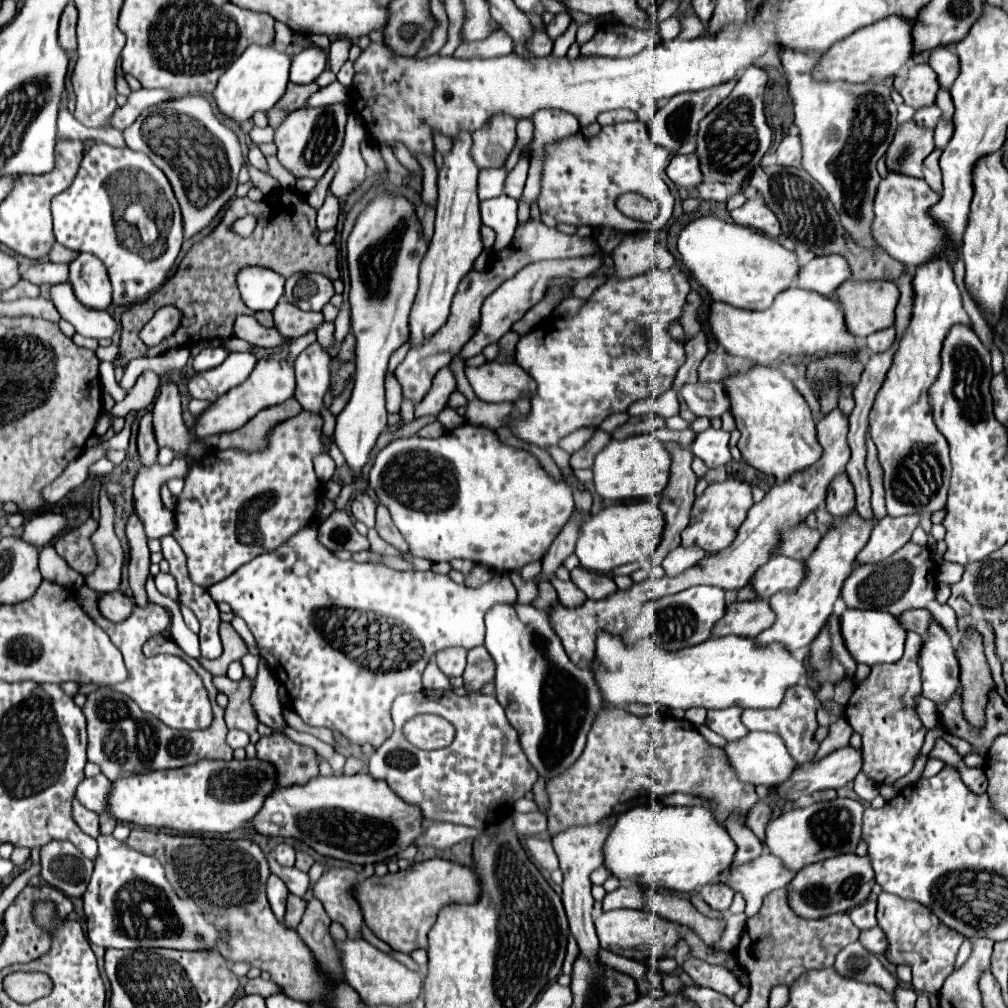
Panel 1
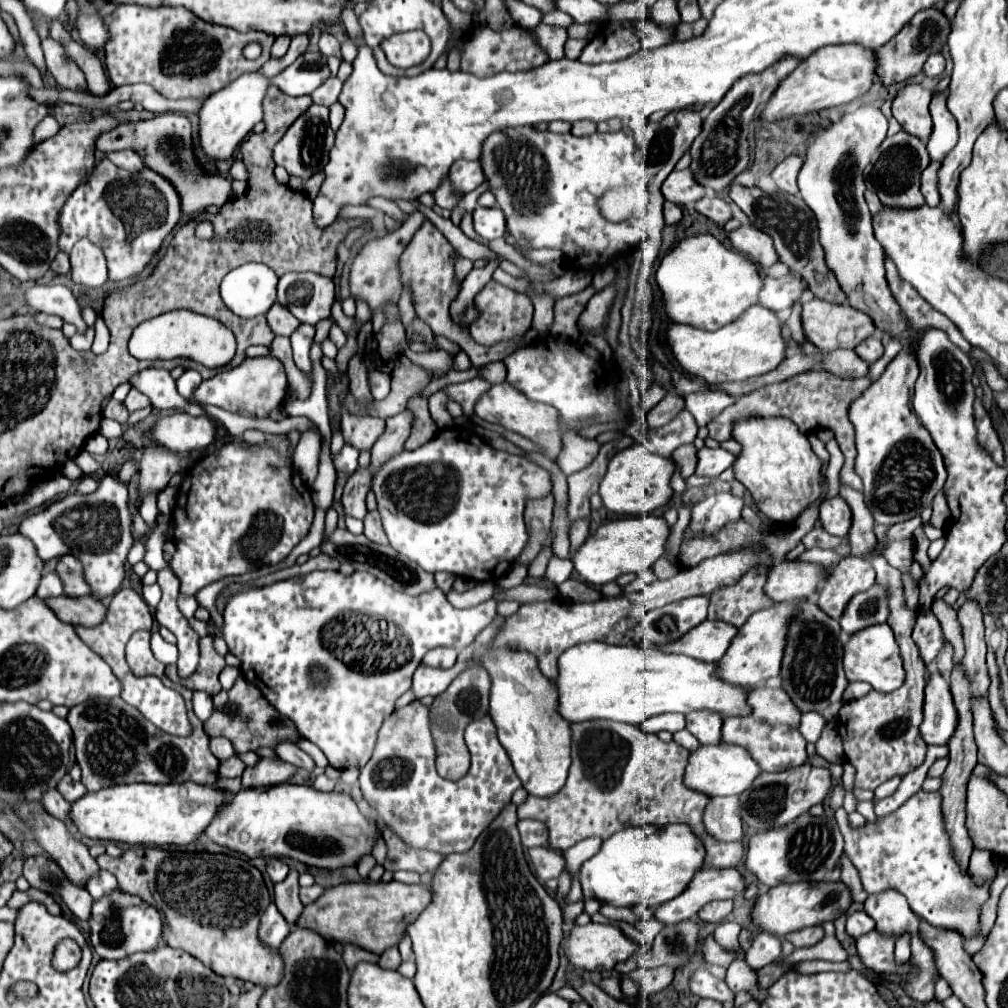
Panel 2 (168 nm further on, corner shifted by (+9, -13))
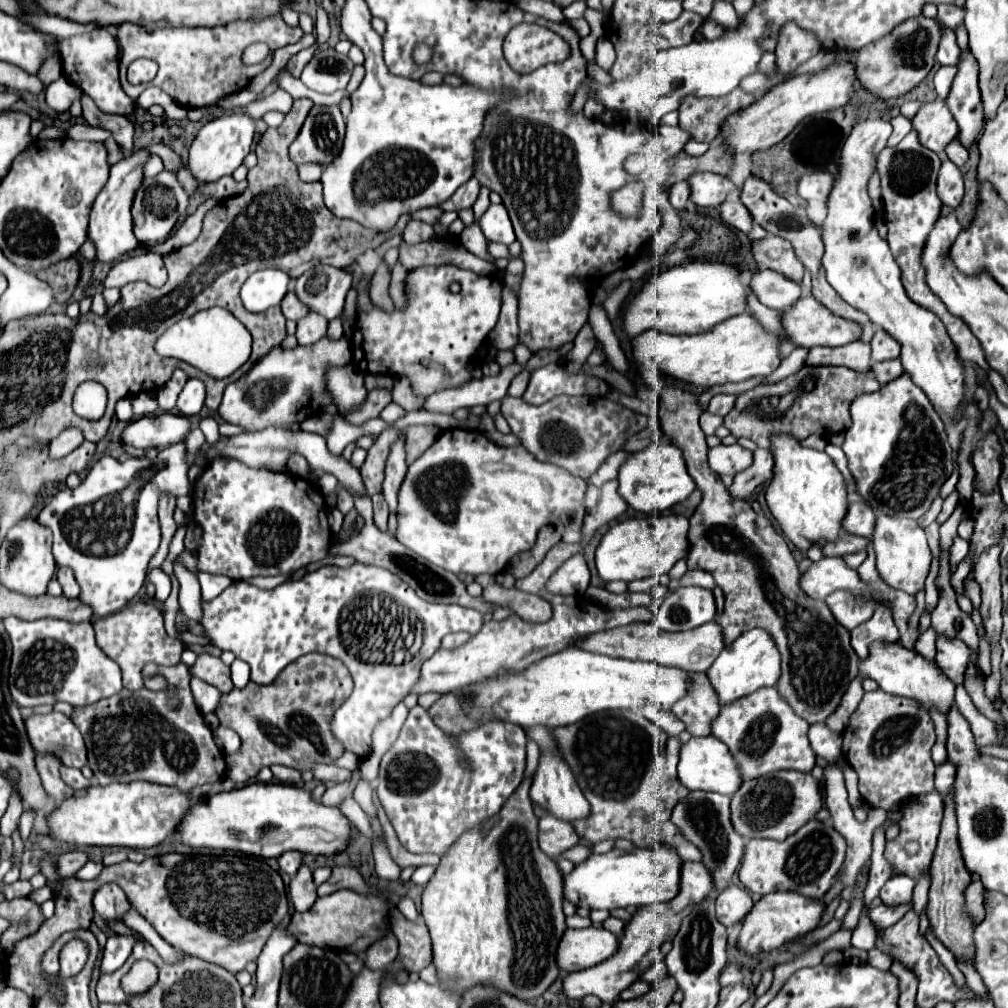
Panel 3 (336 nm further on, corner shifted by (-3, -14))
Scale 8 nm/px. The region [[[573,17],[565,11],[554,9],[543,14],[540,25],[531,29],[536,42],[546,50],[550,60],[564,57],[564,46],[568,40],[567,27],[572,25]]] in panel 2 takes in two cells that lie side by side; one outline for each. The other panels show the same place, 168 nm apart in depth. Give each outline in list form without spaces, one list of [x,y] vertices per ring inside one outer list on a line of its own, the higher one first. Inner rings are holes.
[[[554,9],[546,14],[543,14],[542,24],[547,24],[550,26],[560,26],[562,28],[567,28],[572,25],[573,17],[568,15],[565,11]]]
[[[542,24],[531,29],[536,42],[546,50],[550,60],[559,60],[564,57],[564,46],[568,40],[567,28]]]

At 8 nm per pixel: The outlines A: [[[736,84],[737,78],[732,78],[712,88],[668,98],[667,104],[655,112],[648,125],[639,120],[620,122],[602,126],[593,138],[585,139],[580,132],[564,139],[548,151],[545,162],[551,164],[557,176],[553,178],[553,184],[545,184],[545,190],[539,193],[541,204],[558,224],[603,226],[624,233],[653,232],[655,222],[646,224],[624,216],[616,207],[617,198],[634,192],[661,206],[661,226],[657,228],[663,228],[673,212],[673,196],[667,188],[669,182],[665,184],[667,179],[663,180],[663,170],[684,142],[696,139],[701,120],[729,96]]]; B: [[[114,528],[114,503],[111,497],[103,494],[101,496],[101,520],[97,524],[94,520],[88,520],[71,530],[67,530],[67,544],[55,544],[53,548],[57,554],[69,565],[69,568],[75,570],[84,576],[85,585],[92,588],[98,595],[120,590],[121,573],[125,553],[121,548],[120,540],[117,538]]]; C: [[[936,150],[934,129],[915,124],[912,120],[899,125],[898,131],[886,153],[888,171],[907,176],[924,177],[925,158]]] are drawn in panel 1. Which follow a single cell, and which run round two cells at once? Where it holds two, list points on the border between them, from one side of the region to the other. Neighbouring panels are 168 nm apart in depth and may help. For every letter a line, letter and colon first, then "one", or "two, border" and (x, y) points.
A: two, border (648, 125), (650, 139), (654, 143), (663, 145), (672, 154)
B: two, border (97, 524), (91, 537), (97, 556), (97, 565), (94, 571), (89, 572), (84, 577)
C: one

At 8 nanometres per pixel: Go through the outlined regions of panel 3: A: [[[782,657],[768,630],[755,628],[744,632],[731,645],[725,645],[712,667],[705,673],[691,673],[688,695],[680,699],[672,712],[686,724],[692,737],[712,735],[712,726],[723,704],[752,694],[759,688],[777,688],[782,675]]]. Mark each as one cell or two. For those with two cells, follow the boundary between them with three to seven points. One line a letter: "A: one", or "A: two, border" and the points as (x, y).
A: two, border (705, 672), (707, 680), (716, 692), (716, 697), (722, 704)

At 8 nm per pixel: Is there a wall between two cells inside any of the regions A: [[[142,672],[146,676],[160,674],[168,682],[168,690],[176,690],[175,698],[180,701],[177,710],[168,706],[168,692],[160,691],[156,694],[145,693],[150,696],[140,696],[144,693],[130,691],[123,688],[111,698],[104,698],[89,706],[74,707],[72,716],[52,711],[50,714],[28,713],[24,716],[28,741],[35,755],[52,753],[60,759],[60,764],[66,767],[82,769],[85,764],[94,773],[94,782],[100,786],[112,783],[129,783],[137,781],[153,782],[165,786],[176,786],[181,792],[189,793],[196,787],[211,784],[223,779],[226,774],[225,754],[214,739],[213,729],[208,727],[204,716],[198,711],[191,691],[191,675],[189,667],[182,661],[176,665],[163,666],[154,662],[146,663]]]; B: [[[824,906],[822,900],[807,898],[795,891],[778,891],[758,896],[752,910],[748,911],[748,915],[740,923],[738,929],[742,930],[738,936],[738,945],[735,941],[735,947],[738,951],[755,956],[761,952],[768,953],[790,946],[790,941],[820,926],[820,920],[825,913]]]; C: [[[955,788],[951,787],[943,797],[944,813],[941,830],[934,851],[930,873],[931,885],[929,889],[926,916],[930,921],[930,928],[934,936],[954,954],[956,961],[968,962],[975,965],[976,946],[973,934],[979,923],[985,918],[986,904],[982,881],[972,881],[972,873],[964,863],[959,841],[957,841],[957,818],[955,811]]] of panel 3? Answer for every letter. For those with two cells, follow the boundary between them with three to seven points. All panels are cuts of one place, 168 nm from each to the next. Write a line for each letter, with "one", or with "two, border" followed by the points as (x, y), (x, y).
A: two, border (71, 717), (70, 719), (77, 727), (83, 739), (87, 763)
B: one
C: two, border (972, 881), (964, 891), (965, 909), (978, 923)

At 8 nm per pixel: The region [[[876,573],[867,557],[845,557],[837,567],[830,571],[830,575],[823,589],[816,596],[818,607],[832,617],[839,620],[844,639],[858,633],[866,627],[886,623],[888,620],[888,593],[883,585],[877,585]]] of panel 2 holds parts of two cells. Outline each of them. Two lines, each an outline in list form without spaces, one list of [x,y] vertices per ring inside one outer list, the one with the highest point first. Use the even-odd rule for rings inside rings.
[[[845,557],[830,575],[823,589],[816,596],[818,607],[832,617],[840,620],[842,614],[857,594],[874,586],[876,573],[867,557]]]
[[[874,584],[863,593],[852,597],[839,620],[844,639],[866,627],[888,620],[888,593],[883,585]]]

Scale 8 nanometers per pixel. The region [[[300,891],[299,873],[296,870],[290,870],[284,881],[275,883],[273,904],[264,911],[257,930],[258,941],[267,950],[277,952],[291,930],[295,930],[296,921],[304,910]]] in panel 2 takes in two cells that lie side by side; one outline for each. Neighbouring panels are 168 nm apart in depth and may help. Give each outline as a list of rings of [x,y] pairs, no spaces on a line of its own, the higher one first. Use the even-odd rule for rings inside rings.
[[[290,870],[284,881],[274,885],[273,904],[282,913],[284,920],[290,924],[291,930],[295,930],[296,921],[304,910],[304,905],[300,900],[300,891],[299,873],[296,870]]]
[[[276,905],[268,906],[261,916],[257,930],[258,941],[262,946],[267,950],[277,952],[290,932],[290,924],[284,920]]]

